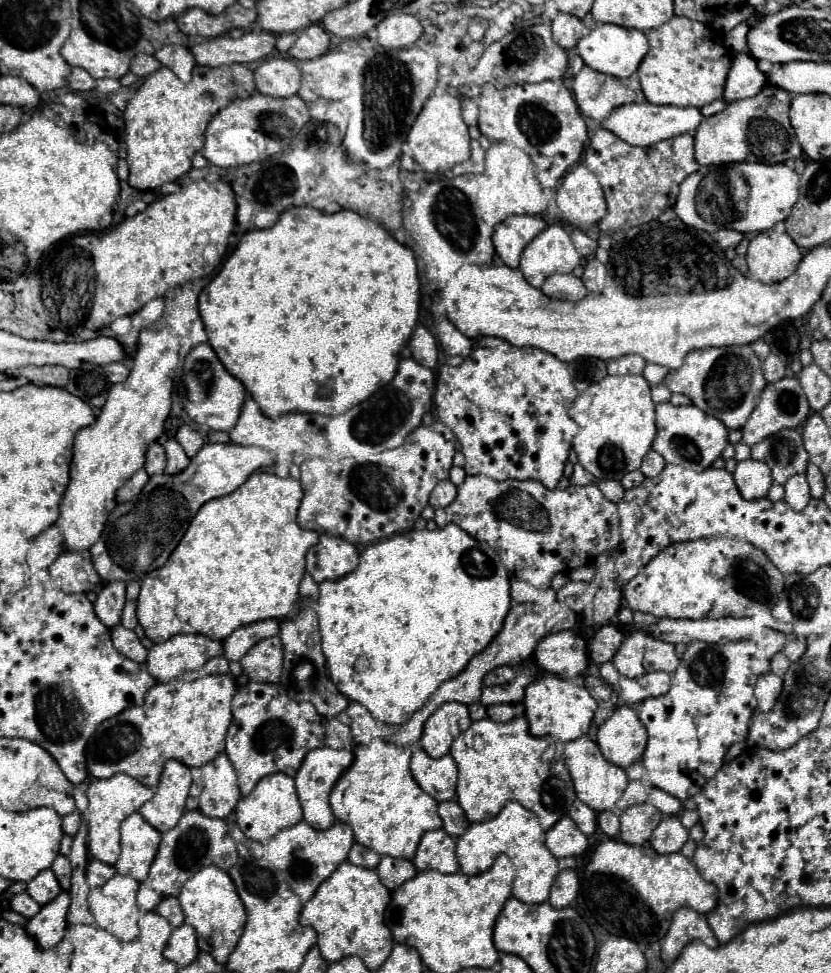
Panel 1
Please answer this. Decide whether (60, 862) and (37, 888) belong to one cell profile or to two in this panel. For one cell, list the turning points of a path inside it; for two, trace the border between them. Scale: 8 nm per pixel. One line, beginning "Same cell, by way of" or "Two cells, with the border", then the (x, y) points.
Two cells, with the border (50, 868), (52, 870), (52, 873), (54, 873), (54, 875), (56, 876), (56, 881), (58, 882), (60, 889), (62, 889), (62, 892)

